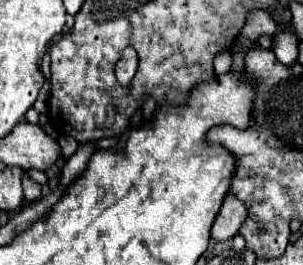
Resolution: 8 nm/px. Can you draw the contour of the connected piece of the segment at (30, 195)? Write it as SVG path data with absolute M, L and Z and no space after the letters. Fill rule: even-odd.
M27 173L23 175L23 193L25 193L25 201L37 201L41 197L41 185L37 181L33 181Z

